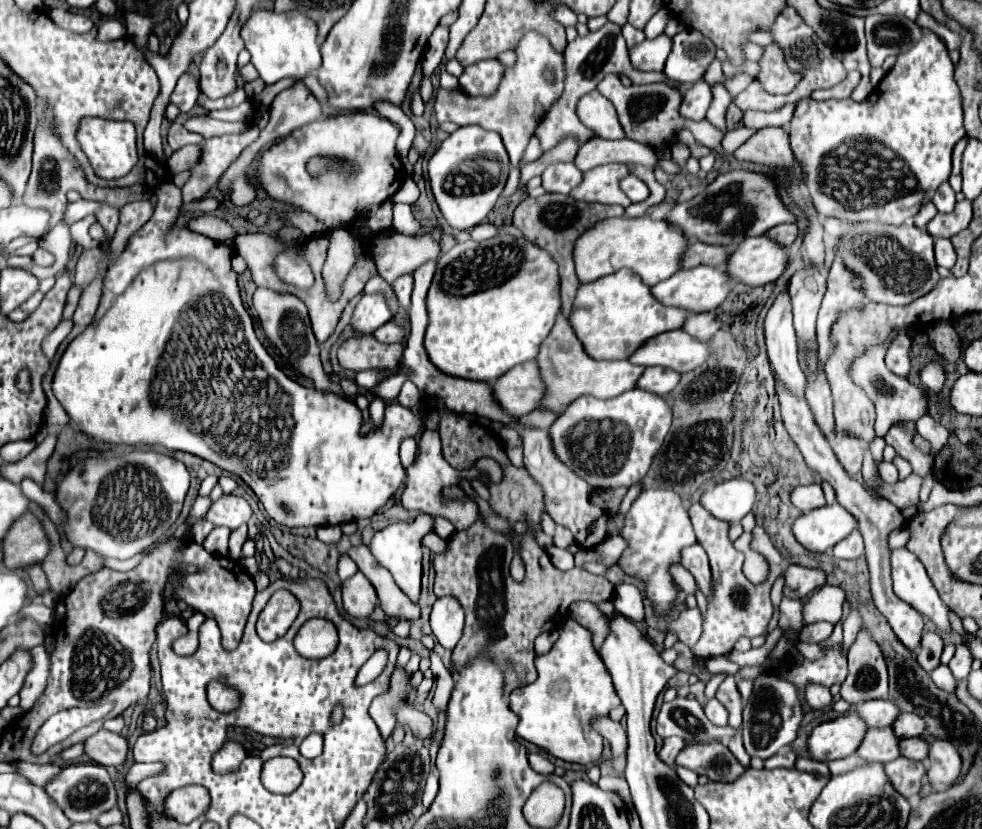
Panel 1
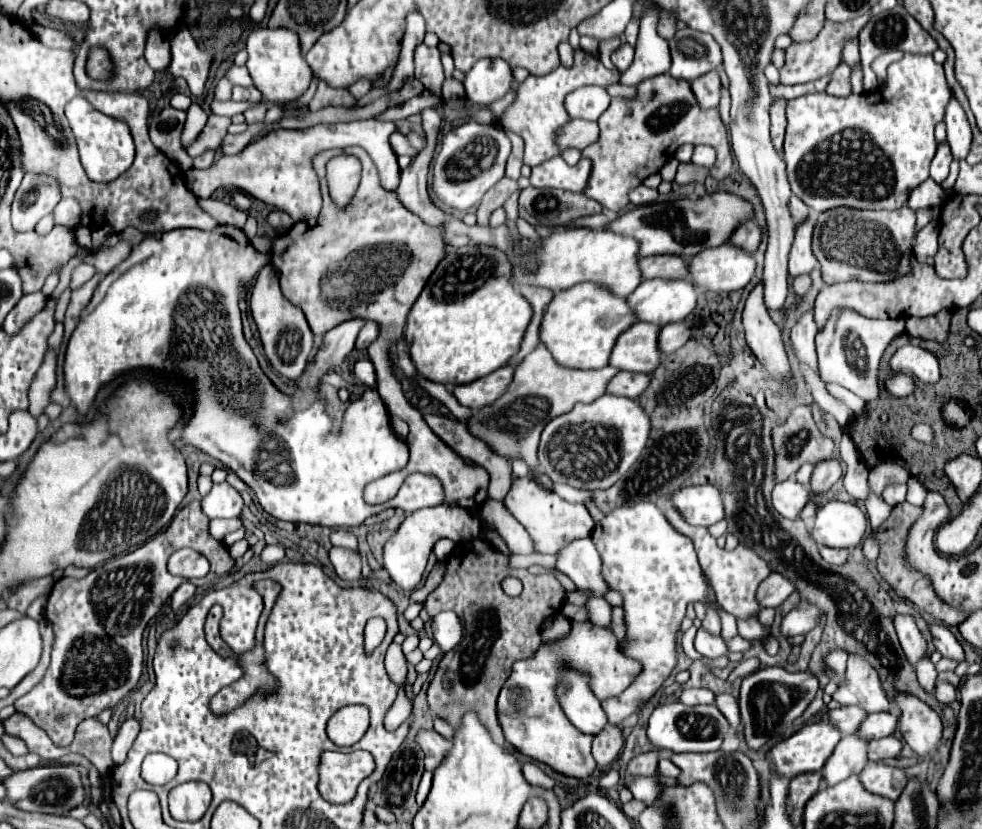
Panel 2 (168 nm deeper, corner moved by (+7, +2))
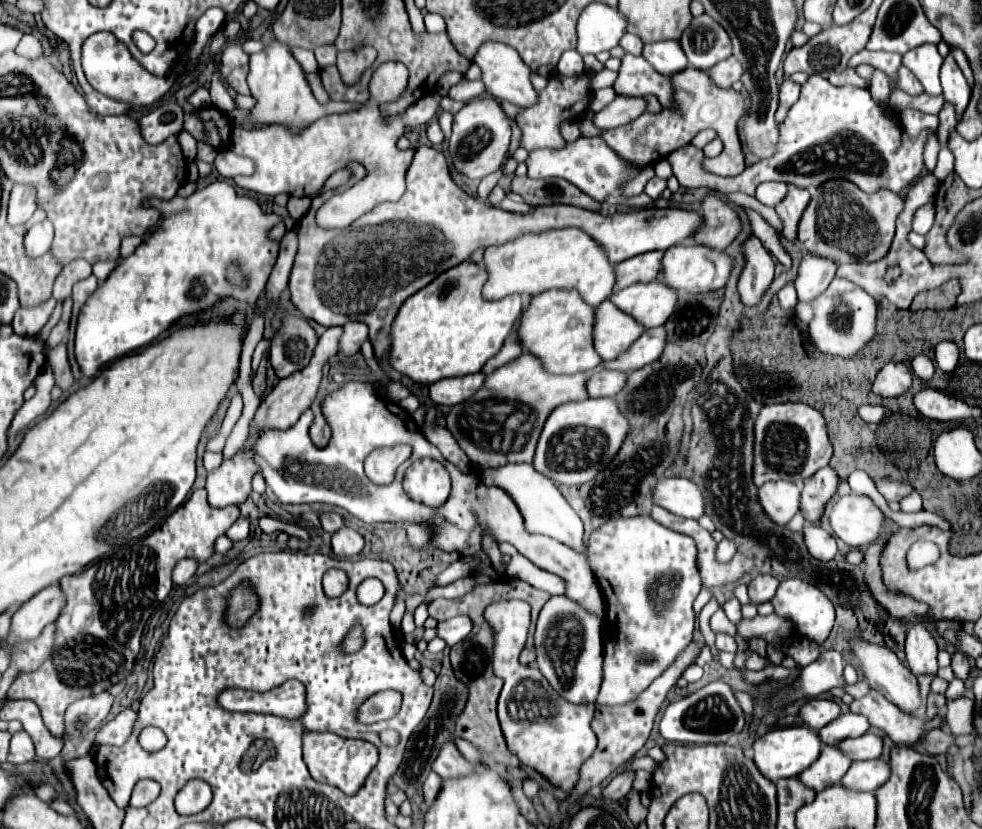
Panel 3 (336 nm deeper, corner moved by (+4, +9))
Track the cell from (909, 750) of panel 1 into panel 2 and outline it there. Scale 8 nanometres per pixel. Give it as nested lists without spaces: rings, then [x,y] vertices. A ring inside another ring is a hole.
[[[893,735],[875,739],[869,743],[869,761],[881,761],[881,759],[895,759],[901,753],[901,741]]]

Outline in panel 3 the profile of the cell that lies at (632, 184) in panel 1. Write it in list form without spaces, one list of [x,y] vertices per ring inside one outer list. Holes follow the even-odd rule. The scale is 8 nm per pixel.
[[[654,176],[654,178],[646,184],[646,190],[644,190],[644,192],[646,192],[650,198],[654,198],[654,200],[656,200],[656,198],[660,198],[660,194],[662,194],[662,190],[664,190],[664,188],[666,188],[666,180],[664,180],[664,178]]]

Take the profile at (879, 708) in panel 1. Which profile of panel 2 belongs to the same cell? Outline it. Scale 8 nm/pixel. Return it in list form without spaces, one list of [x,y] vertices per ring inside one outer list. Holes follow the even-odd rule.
[[[857,705],[839,707],[839,709],[829,711],[827,715],[829,715],[829,723],[835,725],[841,731],[841,735],[851,735],[853,731],[857,731],[861,721],[865,721],[865,717],[867,717],[865,709],[861,709]]]

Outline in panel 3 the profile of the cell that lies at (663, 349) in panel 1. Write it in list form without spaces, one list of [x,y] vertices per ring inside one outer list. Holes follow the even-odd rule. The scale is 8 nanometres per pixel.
[[[610,300],[596,306],[596,324],[592,334],[594,348],[602,360],[618,358],[618,354],[622,354],[642,332],[644,328],[618,310]]]

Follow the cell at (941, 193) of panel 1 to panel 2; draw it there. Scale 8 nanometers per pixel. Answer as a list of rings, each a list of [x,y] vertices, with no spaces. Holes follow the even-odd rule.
[[[939,145],[937,147],[937,155],[935,159],[931,161],[931,179],[941,185],[943,179],[949,175],[949,165],[951,165],[953,157],[951,157],[951,151],[949,151],[949,145]]]

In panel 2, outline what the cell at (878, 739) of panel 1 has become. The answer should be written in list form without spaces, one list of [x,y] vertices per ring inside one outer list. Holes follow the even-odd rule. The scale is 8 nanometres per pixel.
[[[853,733],[839,741],[833,755],[827,759],[825,767],[821,769],[823,781],[827,785],[835,785],[849,775],[857,775],[867,765],[867,753],[869,753],[869,741],[861,739],[861,735]]]

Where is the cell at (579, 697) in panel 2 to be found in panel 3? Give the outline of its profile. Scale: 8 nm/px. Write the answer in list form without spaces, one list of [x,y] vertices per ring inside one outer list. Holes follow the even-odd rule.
[[[552,596],[540,610],[536,634],[536,664],[550,686],[574,704],[596,702],[602,680],[602,620],[566,596]]]

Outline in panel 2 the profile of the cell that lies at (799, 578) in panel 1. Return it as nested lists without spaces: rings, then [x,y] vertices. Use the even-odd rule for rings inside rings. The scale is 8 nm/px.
[[[771,573],[757,589],[757,601],[761,607],[779,607],[791,593],[795,593],[793,583],[785,579],[783,575]]]

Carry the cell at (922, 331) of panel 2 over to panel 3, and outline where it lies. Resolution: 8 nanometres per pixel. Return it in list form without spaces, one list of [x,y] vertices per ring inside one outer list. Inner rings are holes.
[[[952,278],[952,280],[948,280],[948,284],[942,284],[940,288],[932,290],[932,292],[920,292],[920,296],[914,298],[910,310],[912,312],[926,310],[926,308],[950,310],[950,308],[954,308],[958,294],[960,294],[960,280]]]

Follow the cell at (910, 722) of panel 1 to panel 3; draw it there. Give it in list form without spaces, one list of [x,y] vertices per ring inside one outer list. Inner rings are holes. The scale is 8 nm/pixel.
[[[840,714],[836,720],[832,720],[832,724],[828,724],[828,728],[820,728],[818,736],[820,740],[824,740],[824,744],[840,744],[846,738],[856,738],[862,736],[870,730],[870,724],[864,716],[860,714]]]

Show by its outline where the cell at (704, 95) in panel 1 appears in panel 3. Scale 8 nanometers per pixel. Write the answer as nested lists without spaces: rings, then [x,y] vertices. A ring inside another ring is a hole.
[[[730,56],[730,58],[722,60],[722,62],[718,62],[718,64],[710,70],[712,80],[714,80],[720,88],[730,88],[734,82],[740,80],[742,74],[744,74],[742,64],[740,64],[734,56]]]

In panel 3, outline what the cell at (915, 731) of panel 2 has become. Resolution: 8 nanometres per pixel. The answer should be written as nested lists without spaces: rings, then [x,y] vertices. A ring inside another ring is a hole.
[[[858,636],[856,640],[852,640],[852,652],[854,652],[854,656],[860,664],[862,674],[868,678],[868,684],[874,690],[884,694],[890,702],[894,702],[904,712],[916,714],[920,710],[922,702],[920,702],[920,690],[918,690],[916,676],[908,670],[908,666],[904,666],[898,660],[898,656],[890,648],[884,648],[884,646],[878,646],[878,644],[868,644],[868,640],[860,640],[860,636]]]

